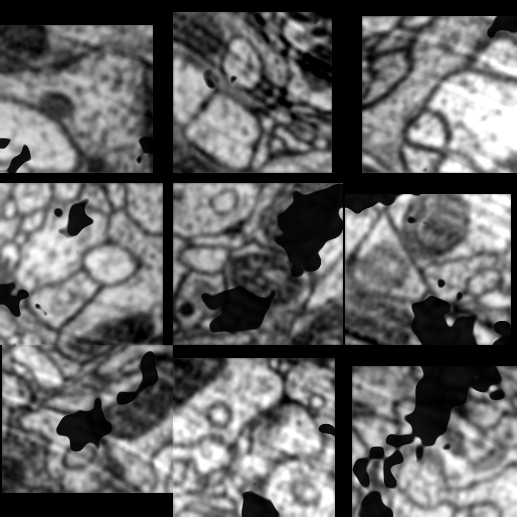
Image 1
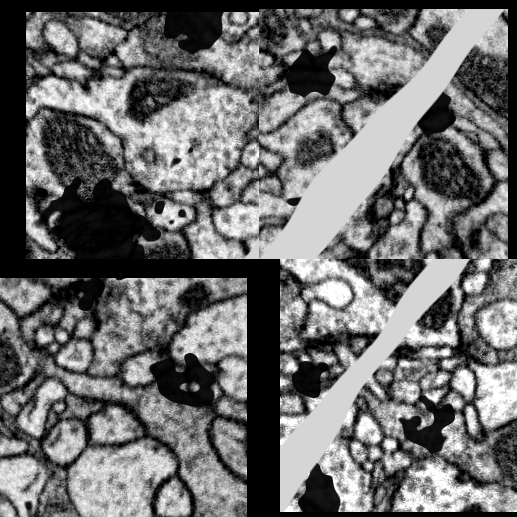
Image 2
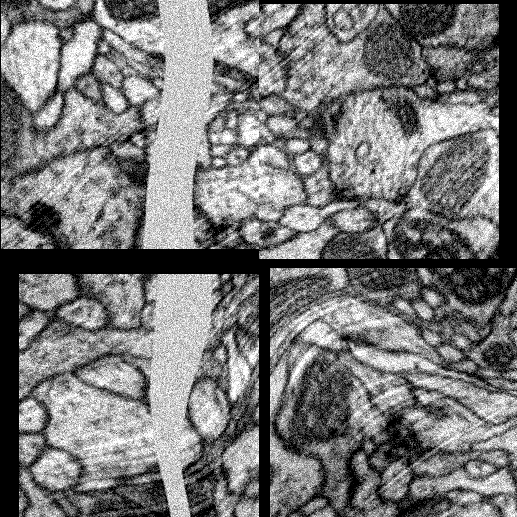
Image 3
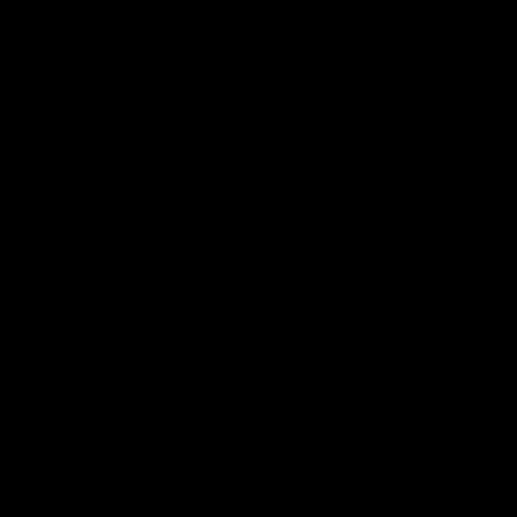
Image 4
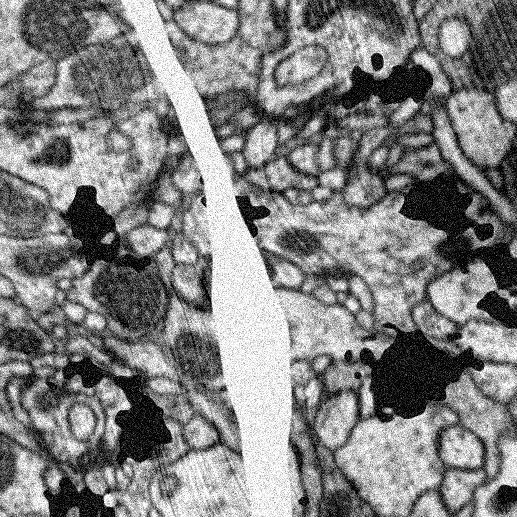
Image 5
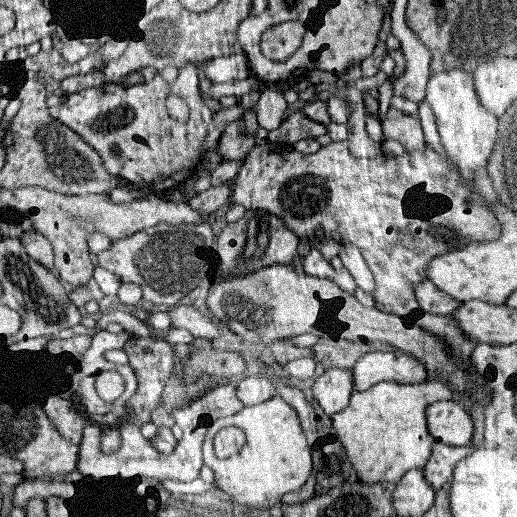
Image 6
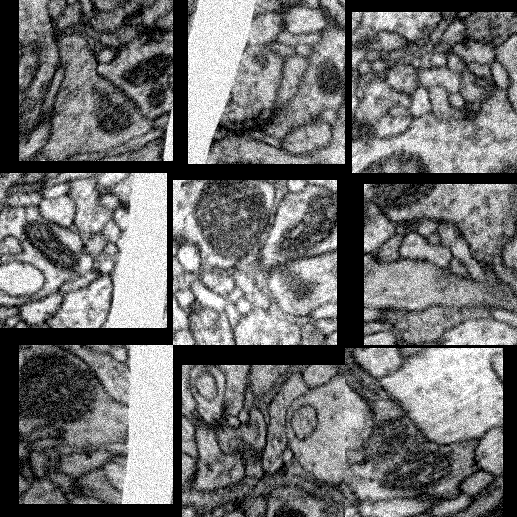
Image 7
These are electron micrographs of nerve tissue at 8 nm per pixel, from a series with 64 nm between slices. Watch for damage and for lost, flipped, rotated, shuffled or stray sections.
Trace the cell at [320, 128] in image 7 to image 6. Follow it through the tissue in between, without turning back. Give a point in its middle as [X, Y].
[209, 202]

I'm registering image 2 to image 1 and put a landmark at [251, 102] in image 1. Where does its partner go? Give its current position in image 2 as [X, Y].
[492, 359]

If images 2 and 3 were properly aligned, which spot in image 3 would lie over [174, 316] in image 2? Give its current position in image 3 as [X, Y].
[58, 239]

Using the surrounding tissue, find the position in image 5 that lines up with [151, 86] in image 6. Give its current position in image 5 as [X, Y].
[89, 124]

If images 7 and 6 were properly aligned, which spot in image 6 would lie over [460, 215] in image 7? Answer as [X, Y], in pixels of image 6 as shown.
[363, 246]

